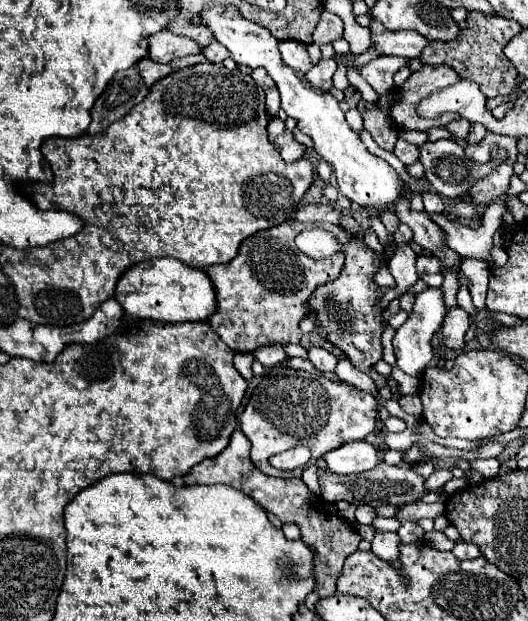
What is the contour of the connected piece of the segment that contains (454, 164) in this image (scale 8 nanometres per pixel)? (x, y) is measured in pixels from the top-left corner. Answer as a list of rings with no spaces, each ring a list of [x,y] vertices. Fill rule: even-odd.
[[[452,140],[426,142],[420,148],[420,162],[434,190],[446,198],[464,196],[480,178],[492,172],[492,162],[480,164],[462,156],[462,146]]]

